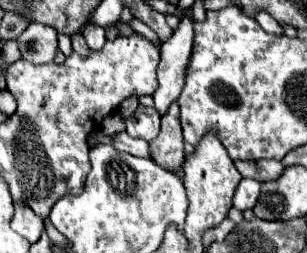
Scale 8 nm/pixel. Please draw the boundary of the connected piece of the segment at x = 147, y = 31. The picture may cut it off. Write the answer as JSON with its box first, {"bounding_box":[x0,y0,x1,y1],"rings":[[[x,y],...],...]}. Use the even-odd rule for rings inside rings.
{"bounding_box":[128,18,162,45],"rings":[[[134,18],[128,24],[135,30],[135,32],[145,36],[147,39],[149,39],[153,43],[158,45],[162,44],[158,36],[156,35],[156,33],[140,20]]]}

